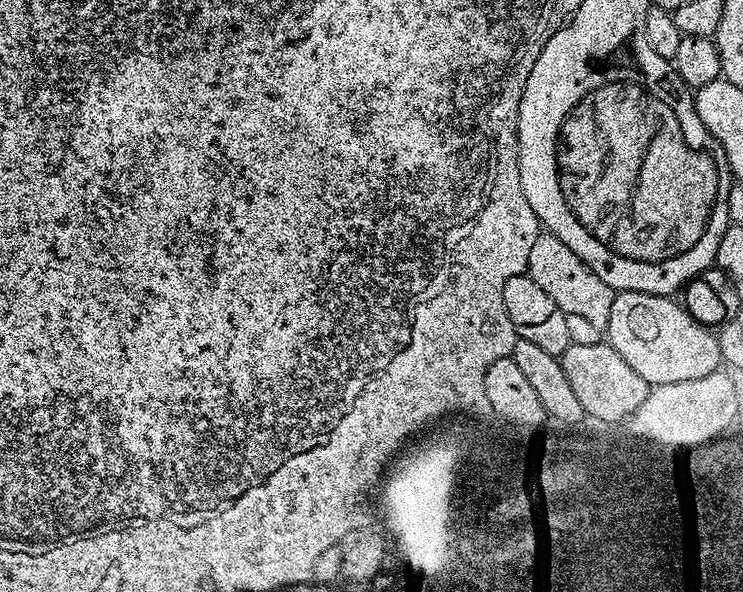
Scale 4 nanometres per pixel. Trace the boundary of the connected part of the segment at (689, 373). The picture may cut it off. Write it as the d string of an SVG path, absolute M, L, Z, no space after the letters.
M616 292L611 307L607 343L626 358L626 366L649 386L702 378L717 371L722 364L719 339L674 301L645 292Z

